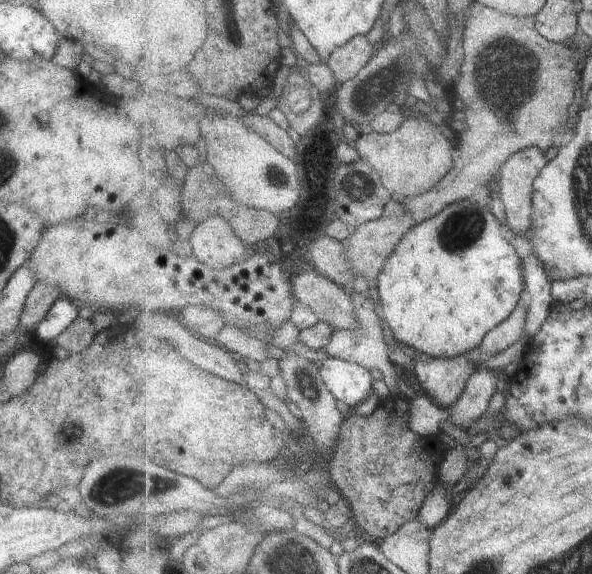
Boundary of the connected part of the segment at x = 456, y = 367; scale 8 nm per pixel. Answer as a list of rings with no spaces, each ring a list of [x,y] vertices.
[[[466,355],[413,362],[414,373],[424,393],[441,407],[449,409],[467,388],[467,382],[475,372],[476,364],[470,363]]]

